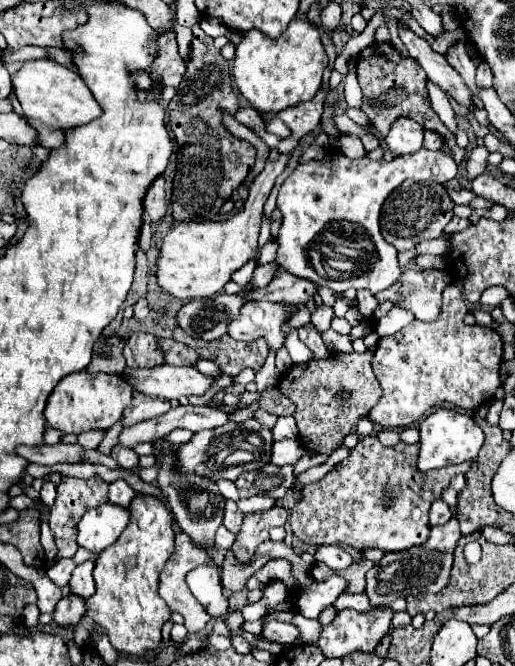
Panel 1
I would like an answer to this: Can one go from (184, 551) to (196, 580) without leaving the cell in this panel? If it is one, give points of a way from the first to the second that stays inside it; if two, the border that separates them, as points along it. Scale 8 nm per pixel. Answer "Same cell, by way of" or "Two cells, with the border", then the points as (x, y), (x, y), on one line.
Two cells, with the border (211, 558), (204, 564), (194, 567), (186, 575), (186, 583), (191, 594), (195, 596), (205, 610), (209, 611), (213, 620)

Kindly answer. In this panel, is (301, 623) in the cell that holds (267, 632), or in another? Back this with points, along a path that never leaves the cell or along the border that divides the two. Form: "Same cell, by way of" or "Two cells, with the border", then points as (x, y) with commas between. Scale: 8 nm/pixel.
Two cells, with the border (269, 620), (278, 620), (281, 622), (293, 624), (293, 626), (295, 626), (295, 628), (299, 630), (299, 640)

